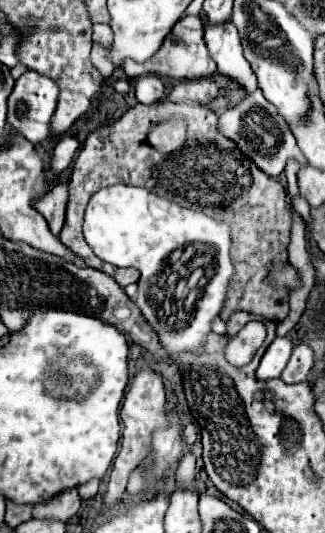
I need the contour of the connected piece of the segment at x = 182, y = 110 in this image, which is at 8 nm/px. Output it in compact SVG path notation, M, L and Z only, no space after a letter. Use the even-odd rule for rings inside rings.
M162 100L156 106L136 104L112 126L96 128L84 140L84 146L74 162L70 184L68 184L68 208L66 208L66 224L60 232L60 242L66 244L74 254L78 254L86 266L106 272L112 276L122 288L132 282L138 282L138 270L134 268L116 268L96 256L88 244L84 244L82 222L84 208L90 196L114 184L130 184L142 186L158 196L174 200L180 206L188 206L192 210L204 212L206 216L214 216L216 220L224 220L230 224L232 238L232 264L234 278L228 284L226 302L220 312L222 320L228 320L234 310L244 310L250 314L258 314L270 320L284 320L288 316L288 290L272 288L268 284L268 270L272 264L282 264L288 260L288 242L290 242L290 226L292 216L288 210L288 194L284 186L260 172L252 160L242 158L244 154L224 136L218 128L218 114L208 106L200 104L174 104L170 100ZM166 120L178 120L186 126L188 142L172 152L160 154L150 146L148 134L150 130Z

